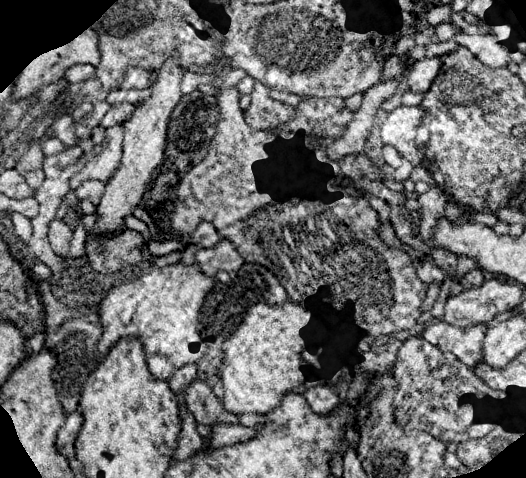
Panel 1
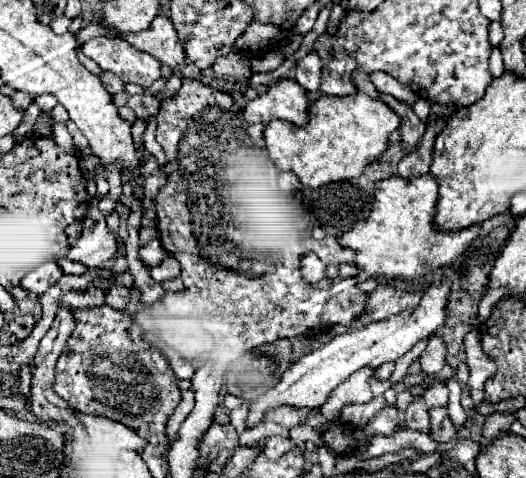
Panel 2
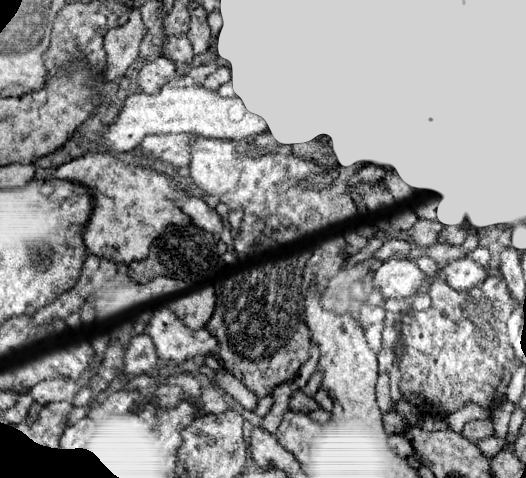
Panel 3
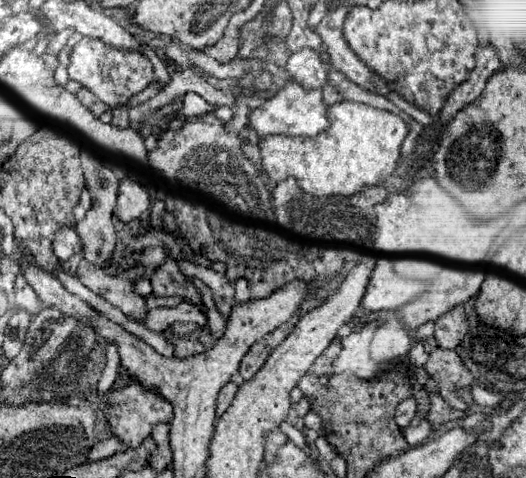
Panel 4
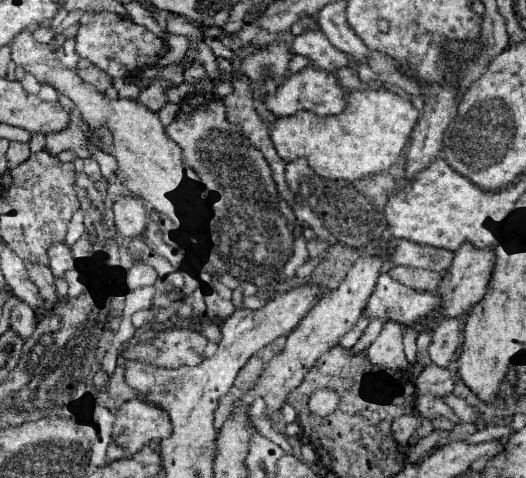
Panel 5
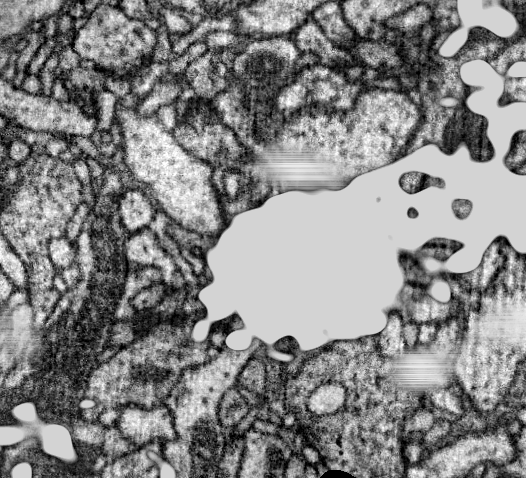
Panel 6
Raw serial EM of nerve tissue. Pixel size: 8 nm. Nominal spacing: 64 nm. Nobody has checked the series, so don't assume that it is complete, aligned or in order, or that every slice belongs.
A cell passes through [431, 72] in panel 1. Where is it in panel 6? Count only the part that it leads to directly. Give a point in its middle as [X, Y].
[63, 253]

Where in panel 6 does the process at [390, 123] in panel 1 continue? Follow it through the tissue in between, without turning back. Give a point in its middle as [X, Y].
[137, 212]

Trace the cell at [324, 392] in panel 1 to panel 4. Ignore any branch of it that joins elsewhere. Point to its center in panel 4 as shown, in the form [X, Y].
[306, 65]

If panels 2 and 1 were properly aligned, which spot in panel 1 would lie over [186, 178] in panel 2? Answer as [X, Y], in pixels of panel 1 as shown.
[361, 244]

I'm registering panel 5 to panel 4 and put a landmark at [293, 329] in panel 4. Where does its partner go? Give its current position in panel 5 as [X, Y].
[288, 341]

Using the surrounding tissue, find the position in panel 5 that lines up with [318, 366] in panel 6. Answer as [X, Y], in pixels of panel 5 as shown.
[318, 366]

